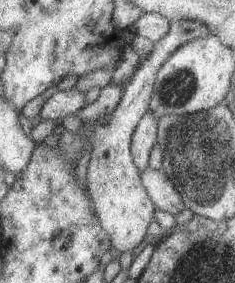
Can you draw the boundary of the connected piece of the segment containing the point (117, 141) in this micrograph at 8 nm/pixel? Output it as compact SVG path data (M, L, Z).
M199 20L169 22L168 34L153 44L151 52L142 59L131 78L122 86L121 99L109 119L98 123L91 136L91 157L88 165L87 190L96 204L102 226L110 233L113 254L117 255L138 246L144 238L146 226L152 220L155 209L153 199L141 181L141 171L133 161L132 136L145 112L149 110L149 98L153 80L159 66L178 48L189 40L207 37L208 27Z

